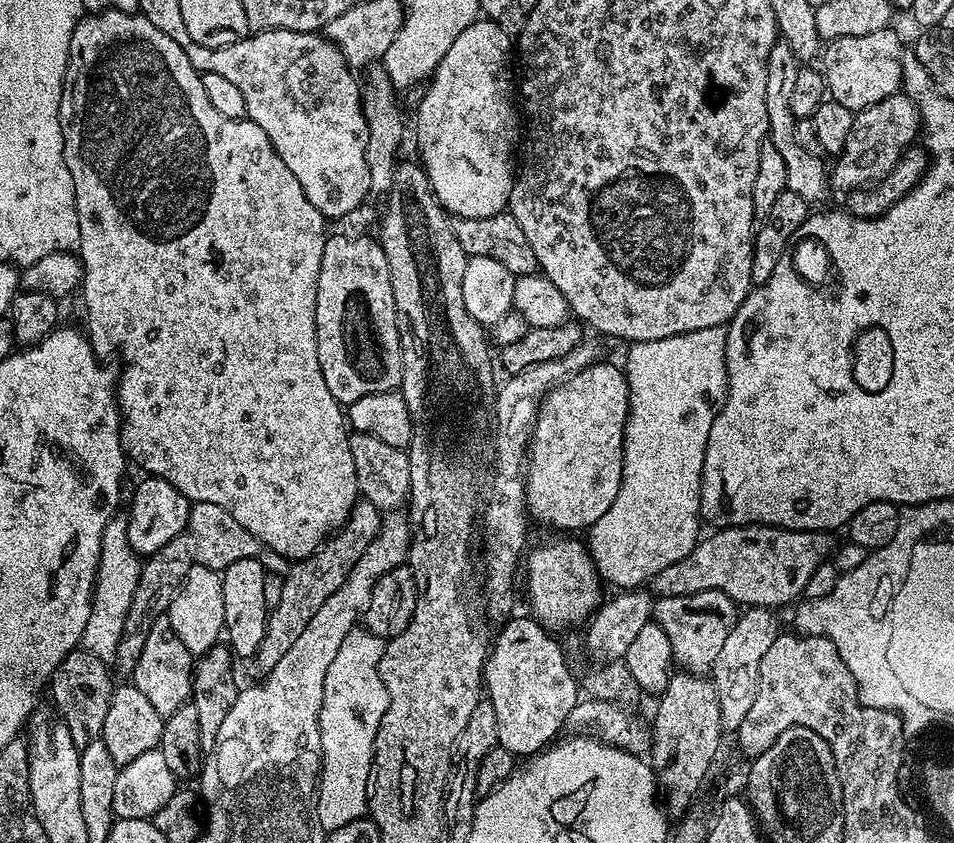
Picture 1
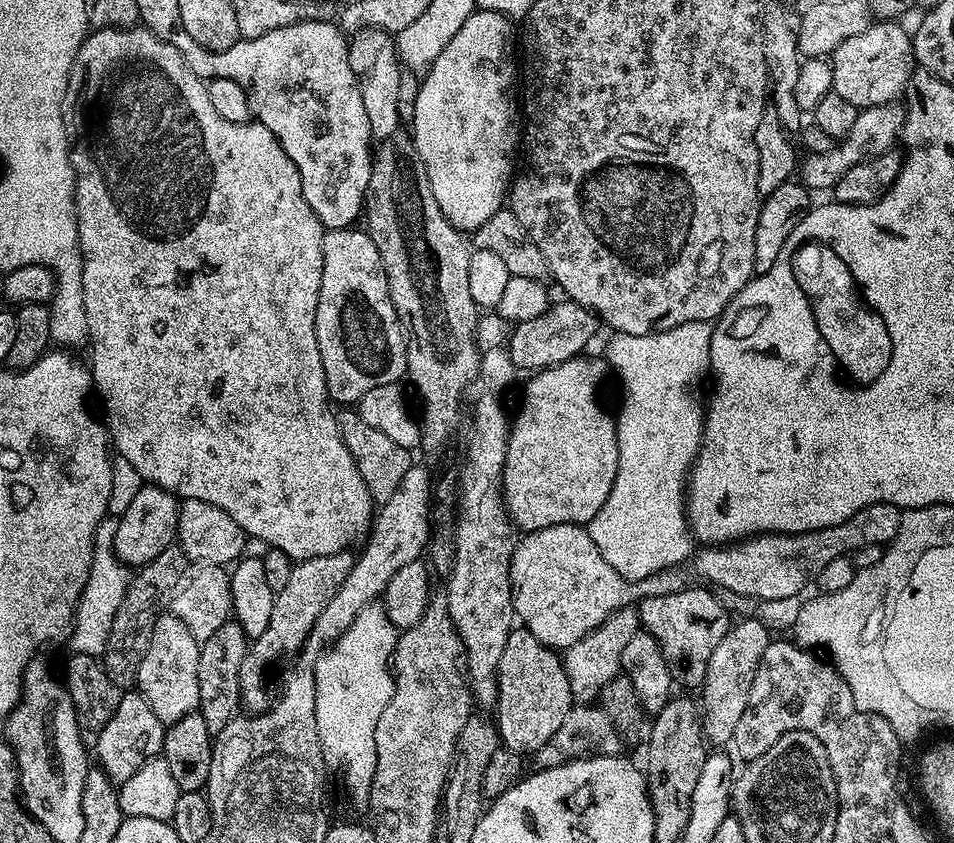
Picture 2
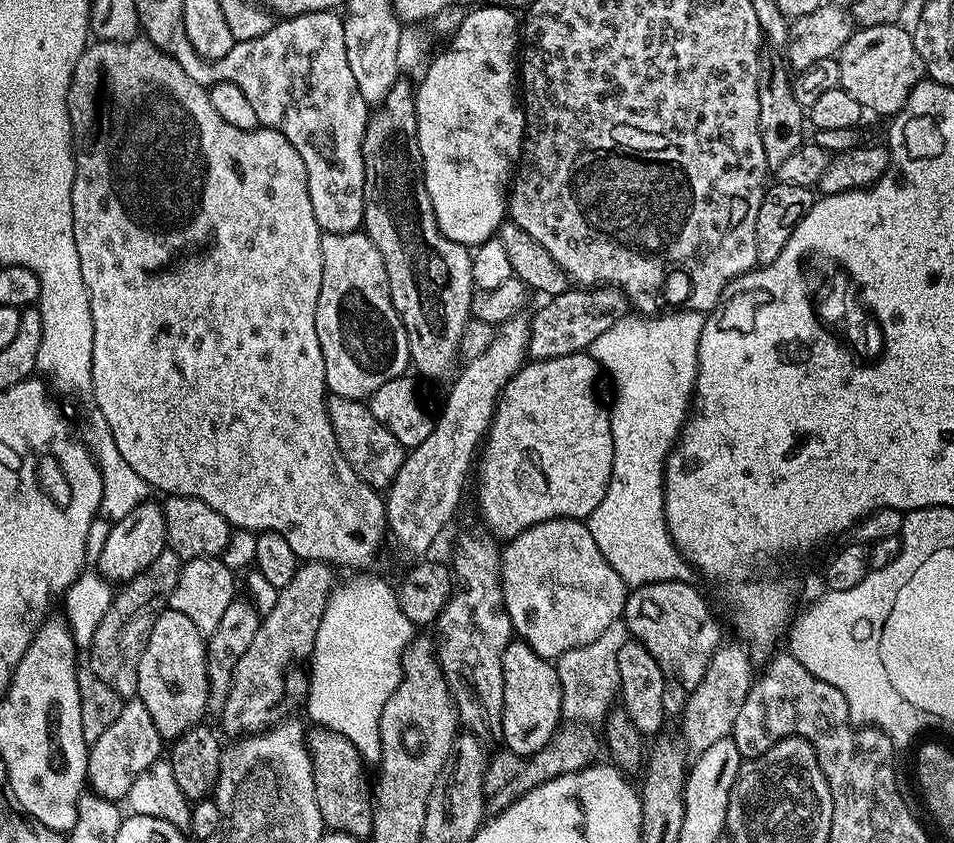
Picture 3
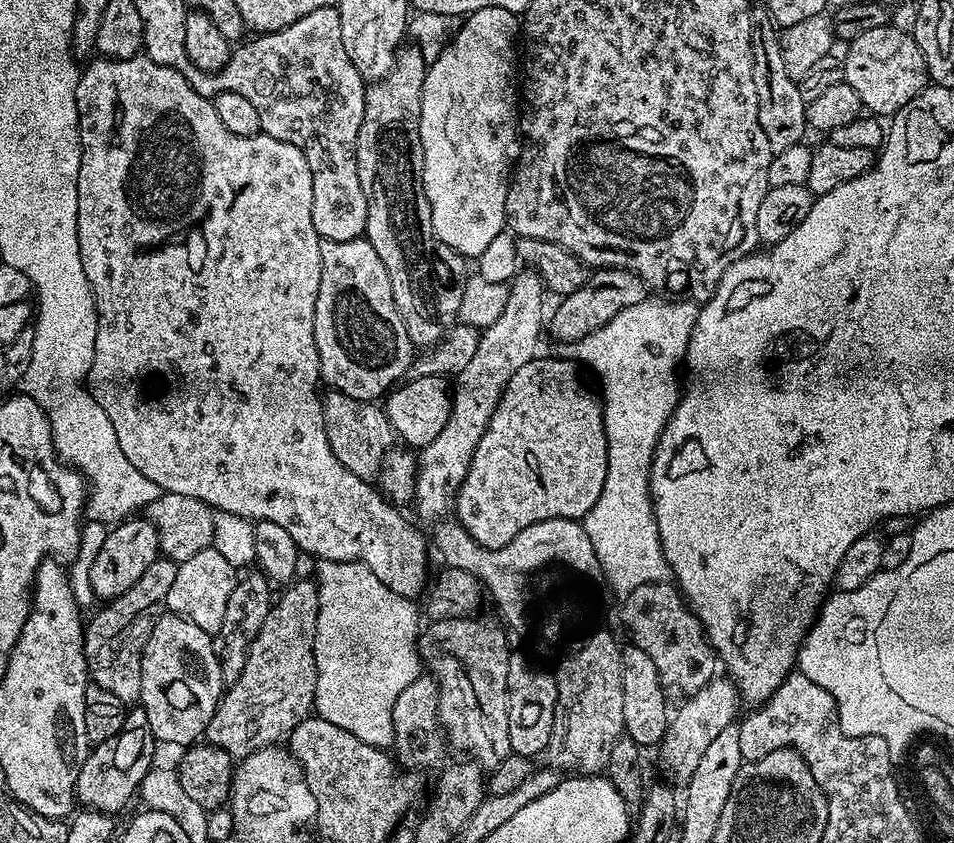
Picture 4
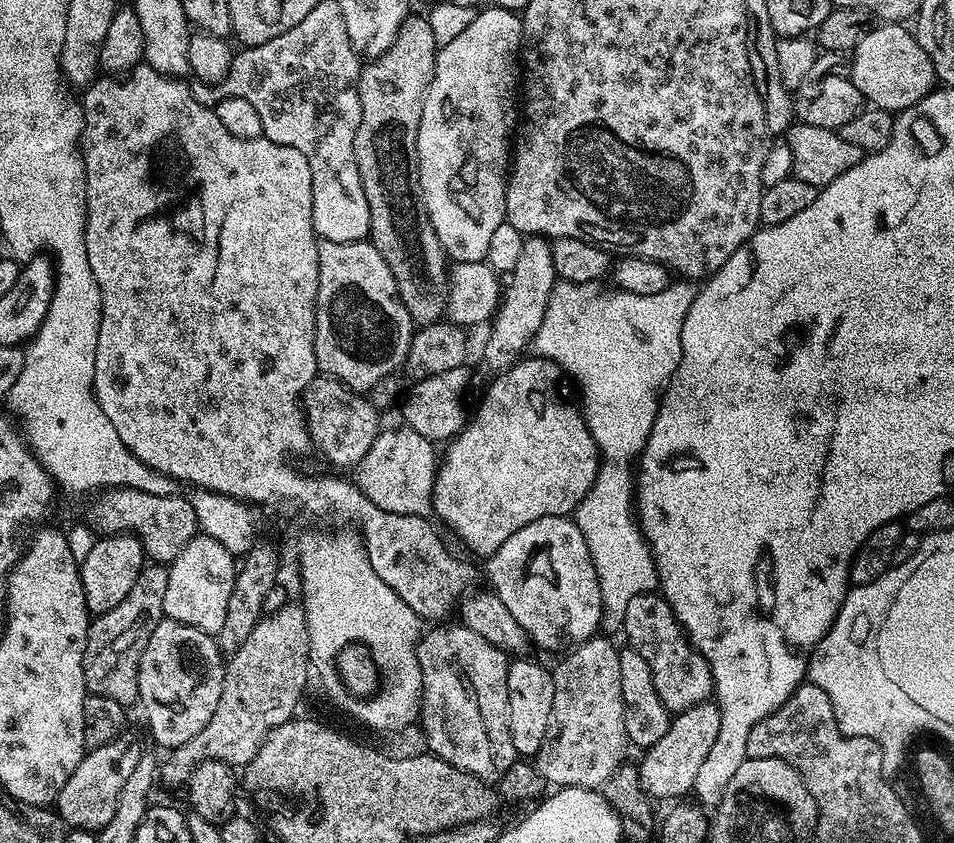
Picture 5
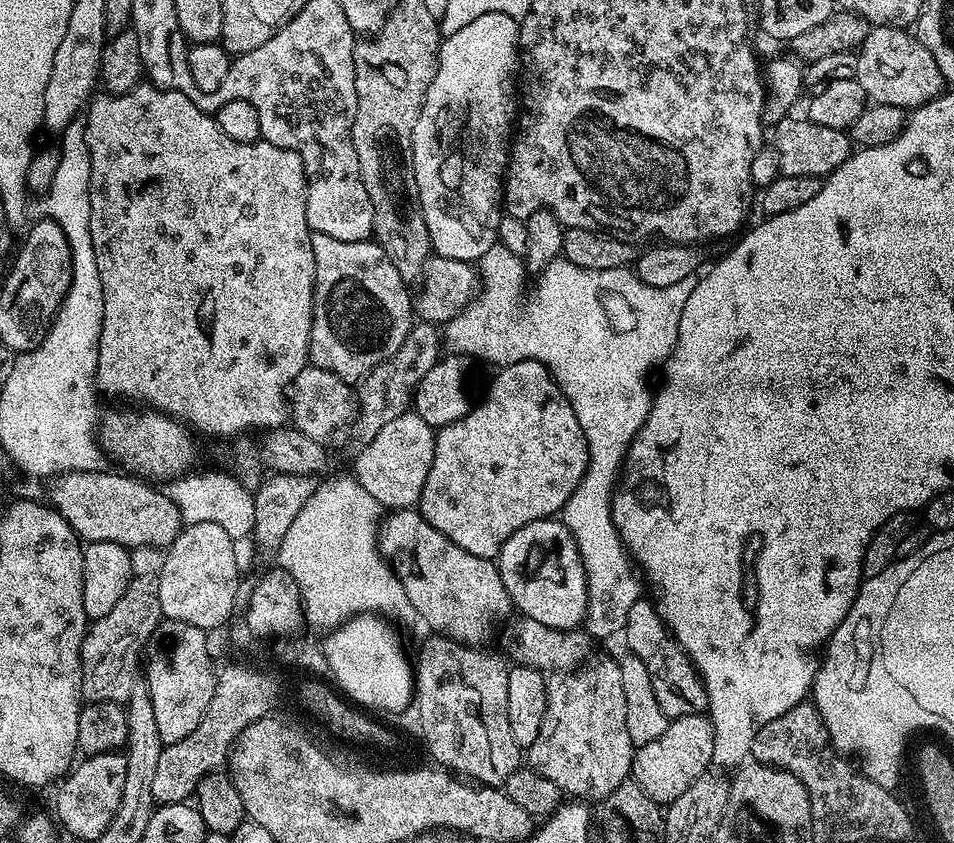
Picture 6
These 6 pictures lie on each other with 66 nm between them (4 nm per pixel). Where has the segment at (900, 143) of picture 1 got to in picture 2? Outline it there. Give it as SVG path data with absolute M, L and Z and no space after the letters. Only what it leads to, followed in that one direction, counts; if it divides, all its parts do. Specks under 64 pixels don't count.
M893 102L873 108L861 108L858 118L854 122L854 130L850 130L850 134L846 134L844 139L837 143L834 150L826 150L826 154L809 152L799 161L799 183L809 190L835 189L838 178L842 178L842 174L846 174L846 170L850 170L850 166L874 158L883 152L893 151L900 140L900 131L904 129L905 109L899 108L900 106L899 103Z

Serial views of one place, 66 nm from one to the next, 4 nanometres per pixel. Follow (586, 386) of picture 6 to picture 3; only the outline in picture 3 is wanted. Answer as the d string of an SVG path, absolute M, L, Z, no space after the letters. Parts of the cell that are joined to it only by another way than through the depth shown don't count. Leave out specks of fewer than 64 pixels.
M689 308L668 310L663 314L629 314L621 320L615 320L606 334L598 334L590 349L607 379L608 376L612 379L616 387L616 401L610 404L614 438L614 466L610 474L610 486L606 486L602 502L594 506L586 523L605 561L632 588L667 580L691 581L694 576L692 565L681 556L668 533L664 513L664 466L680 433L684 431L694 404L698 342L702 338L705 319L705 313L694 312Z

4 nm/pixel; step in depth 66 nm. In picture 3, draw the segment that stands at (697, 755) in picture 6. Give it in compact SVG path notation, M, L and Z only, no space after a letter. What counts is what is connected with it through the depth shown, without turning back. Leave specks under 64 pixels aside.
M721 643L706 666L706 674L702 674L702 682L687 693L679 735L689 753L698 754L706 750L706 746L714 746L714 742L731 737L734 718L738 718L738 710L742 710L742 702L746 702L754 679L749 649L745 648L740 644Z

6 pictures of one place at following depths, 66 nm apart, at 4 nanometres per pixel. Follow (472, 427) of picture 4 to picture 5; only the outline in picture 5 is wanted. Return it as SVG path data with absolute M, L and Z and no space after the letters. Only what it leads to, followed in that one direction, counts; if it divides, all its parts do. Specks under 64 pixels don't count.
M529 235L518 254L518 263L507 280L496 315L487 329L488 337L484 340L484 360L495 370L507 370L521 359L525 355L524 347L527 349L531 345L538 326L542 324L544 311L552 297L552 287L558 282L551 243L543 236Z

